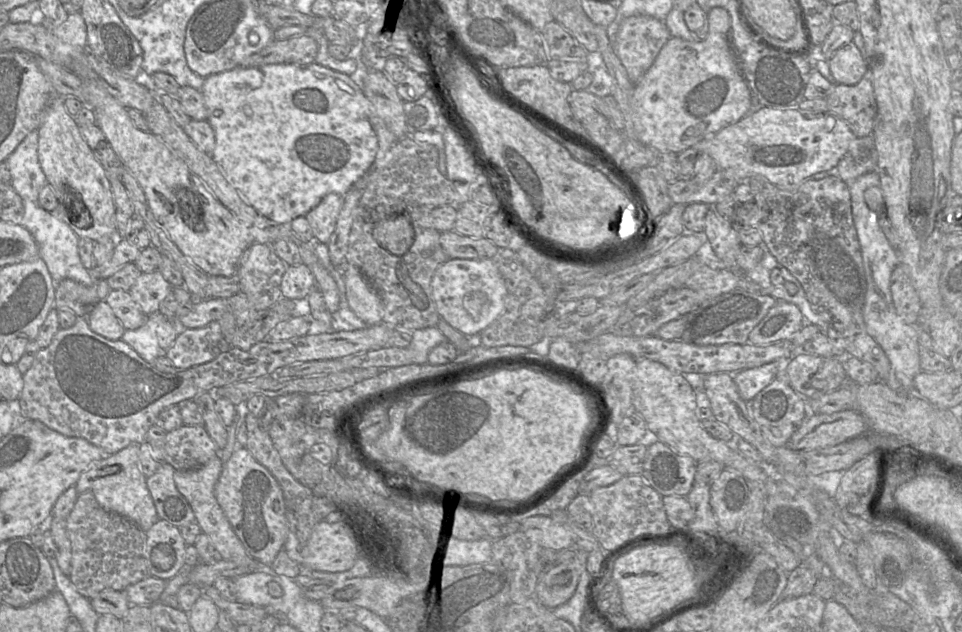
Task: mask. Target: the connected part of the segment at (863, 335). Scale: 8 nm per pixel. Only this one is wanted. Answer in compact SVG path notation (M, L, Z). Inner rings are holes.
M836 175L819 180L807 179L793 190L780 189L760 176L751 177L746 182L754 194L754 203L761 211L758 229L765 249L798 280L812 310L843 337L845 354L871 364L878 373L878 380L886 382L891 363L881 346L868 334L863 319L867 281L848 185Z

